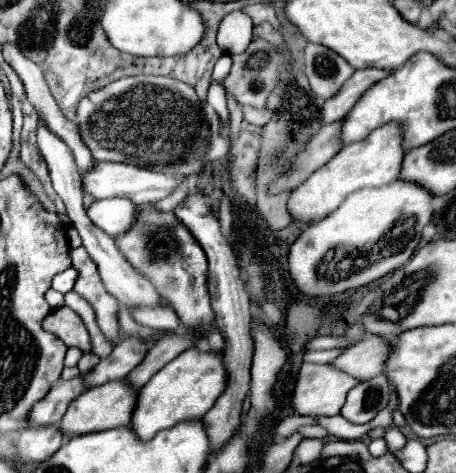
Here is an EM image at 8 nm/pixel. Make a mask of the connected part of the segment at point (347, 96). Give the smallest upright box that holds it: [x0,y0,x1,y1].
[322,69,390,125]

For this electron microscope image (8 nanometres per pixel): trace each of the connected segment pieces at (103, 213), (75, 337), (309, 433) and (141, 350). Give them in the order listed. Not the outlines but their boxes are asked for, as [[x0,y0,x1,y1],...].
[[88,199,142,237],[42,307,92,351],[298,425,329,439],[84,339,150,387]]

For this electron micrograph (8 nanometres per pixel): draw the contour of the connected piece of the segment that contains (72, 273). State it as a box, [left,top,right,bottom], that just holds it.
[52,269,76,293]

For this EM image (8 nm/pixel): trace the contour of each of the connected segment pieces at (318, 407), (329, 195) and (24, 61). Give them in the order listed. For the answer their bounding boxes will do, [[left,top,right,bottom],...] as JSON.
[[290,363,358,417],[288,123,404,223],[4,45,94,171]]

